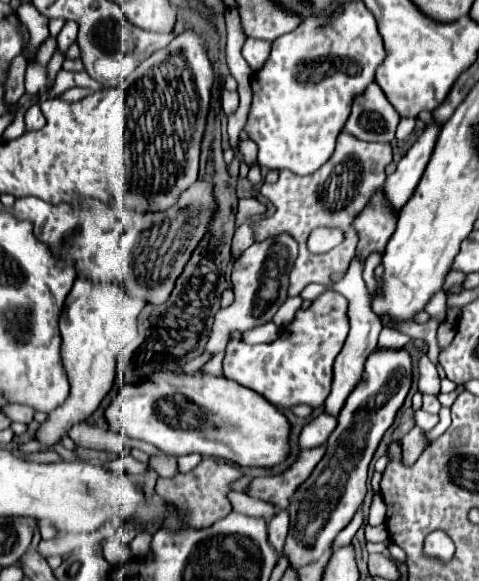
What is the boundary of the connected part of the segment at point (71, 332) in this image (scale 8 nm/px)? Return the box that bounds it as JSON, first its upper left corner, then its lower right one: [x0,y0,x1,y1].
[38,279,146,445]

